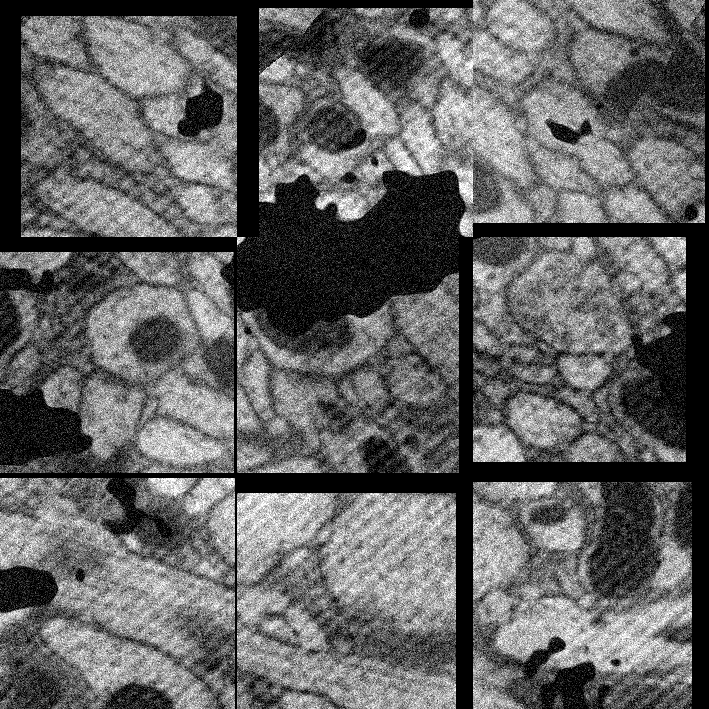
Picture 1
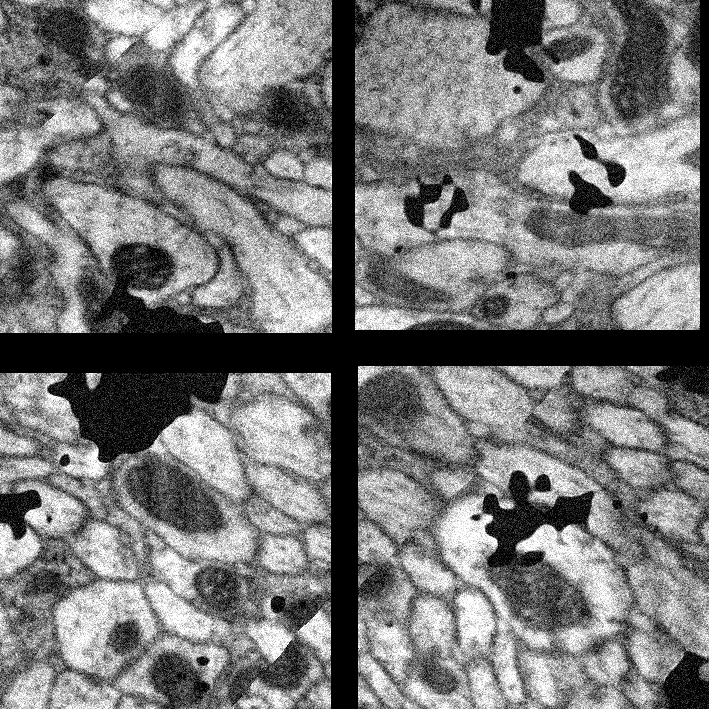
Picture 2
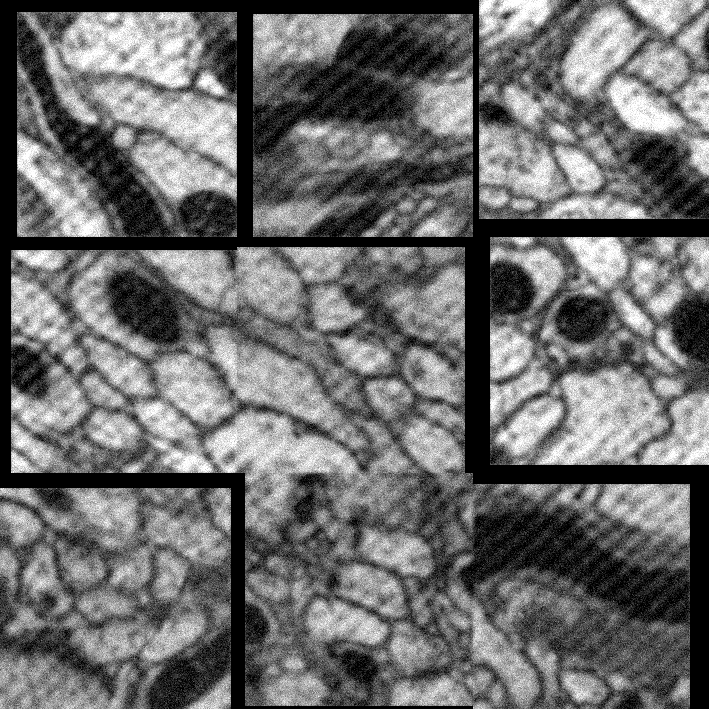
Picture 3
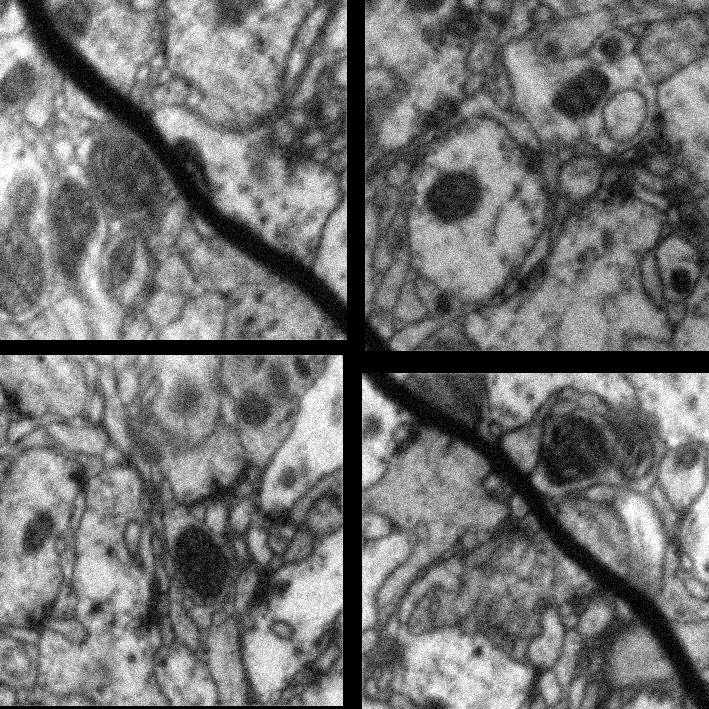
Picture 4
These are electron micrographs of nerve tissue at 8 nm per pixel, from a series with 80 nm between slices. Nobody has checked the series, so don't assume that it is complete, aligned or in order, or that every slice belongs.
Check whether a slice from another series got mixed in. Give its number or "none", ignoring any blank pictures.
4

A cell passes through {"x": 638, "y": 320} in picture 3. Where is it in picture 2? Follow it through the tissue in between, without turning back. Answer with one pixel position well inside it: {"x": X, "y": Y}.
{"x": 389, "y": 694}

